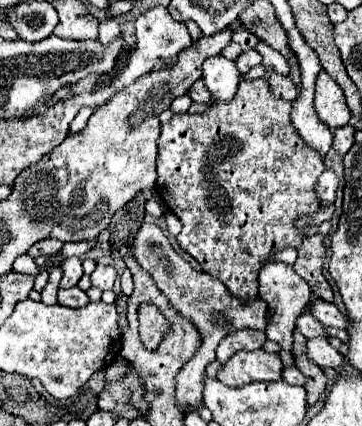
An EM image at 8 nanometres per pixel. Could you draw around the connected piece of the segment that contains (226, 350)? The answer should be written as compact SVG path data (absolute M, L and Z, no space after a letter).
M250 328L238 330L238 332L226 336L226 338L220 342L220 346L218 346L218 350L216 350L216 360L218 360L220 364L226 364L226 362L228 362L236 352L240 352L240 350L258 350L264 340L266 340L264 332L254 332L254 330L250 330Z

